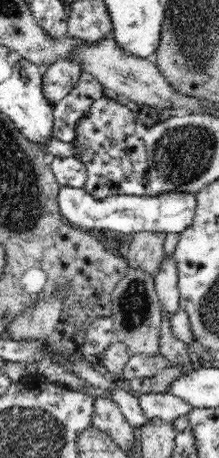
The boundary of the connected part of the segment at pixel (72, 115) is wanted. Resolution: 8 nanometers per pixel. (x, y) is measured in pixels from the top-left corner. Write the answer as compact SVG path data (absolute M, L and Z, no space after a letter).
M82 72L76 86L58 104L53 106L53 136L71 143L75 137L75 124L92 103L103 96L103 86L88 73Z

